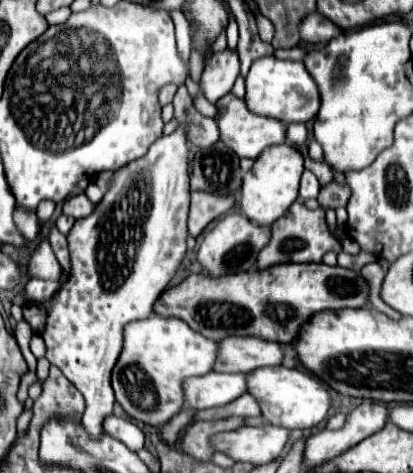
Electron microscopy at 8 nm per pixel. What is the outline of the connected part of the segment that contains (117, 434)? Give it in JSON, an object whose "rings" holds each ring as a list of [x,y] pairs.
{"rings":[[[107,417],[105,423],[105,433],[117,441],[121,441],[123,445],[127,445],[131,451],[139,451],[143,447],[145,435],[143,431],[129,419],[121,419],[121,417]]]}

